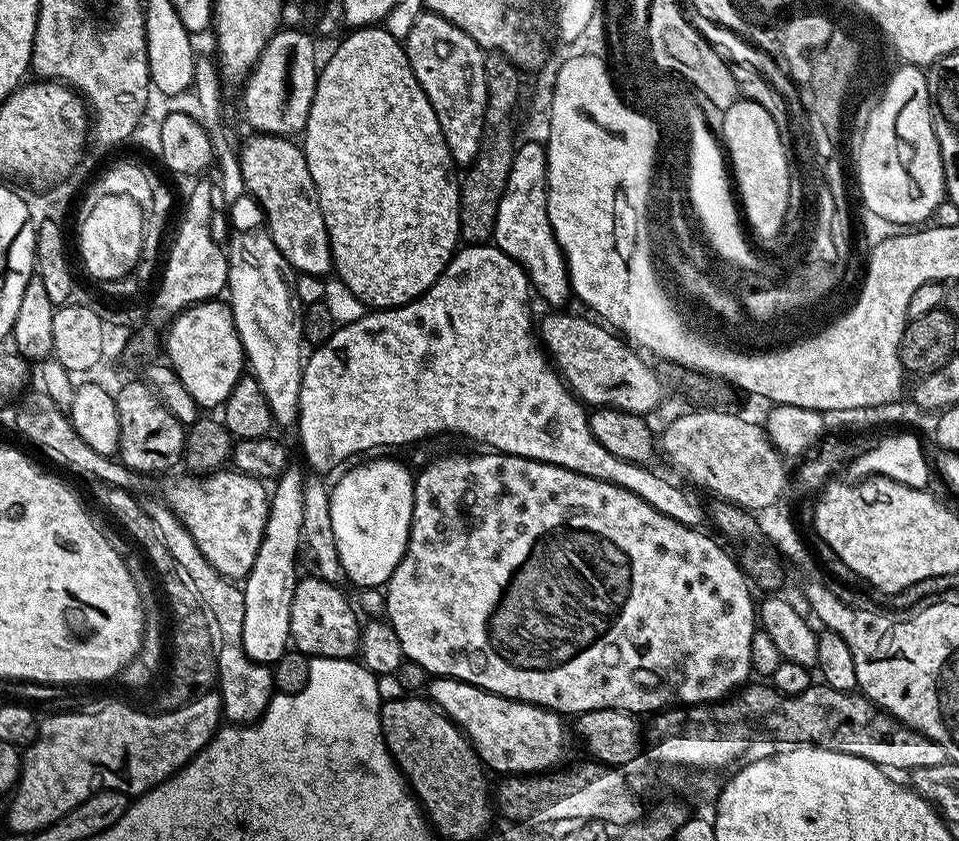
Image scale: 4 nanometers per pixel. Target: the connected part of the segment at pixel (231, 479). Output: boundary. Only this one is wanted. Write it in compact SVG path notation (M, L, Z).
M220 468L199 475L201 482L212 482L204 498L192 502L190 510L179 519L194 538L207 562L228 579L242 580L253 568L258 546L264 539L271 497L267 485L252 475L242 474L233 468Z

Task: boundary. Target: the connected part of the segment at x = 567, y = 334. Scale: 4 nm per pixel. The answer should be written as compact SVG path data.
M548 316L541 324L539 321L538 336L551 363L558 369L564 383L585 405L593 409L619 408L624 412L648 414L648 411L660 400L659 378L636 354L635 347L629 346L615 331L609 330L603 323L592 320L587 320L584 316Z

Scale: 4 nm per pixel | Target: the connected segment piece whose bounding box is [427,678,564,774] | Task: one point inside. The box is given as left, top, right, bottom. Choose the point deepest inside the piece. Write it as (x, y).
(513, 738)

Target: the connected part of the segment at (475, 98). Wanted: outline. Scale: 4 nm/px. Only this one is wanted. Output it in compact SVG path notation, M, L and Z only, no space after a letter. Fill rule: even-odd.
M427 10L421 11L421 16L412 24L406 39L408 61L412 67L414 78L422 86L434 114L438 118L438 126L442 126L442 134L446 138L446 146L452 155L453 165L471 165L480 152L480 143L484 137L484 111L488 105L488 83L484 70L485 49L470 38L458 26L454 26L446 18Z

